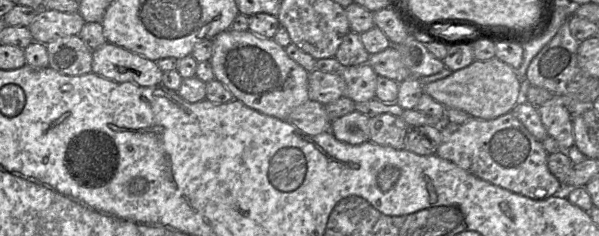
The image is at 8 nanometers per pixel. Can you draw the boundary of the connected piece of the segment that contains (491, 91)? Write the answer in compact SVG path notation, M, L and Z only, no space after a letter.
M496 56L489 60L474 60L470 65L453 71L449 76L423 84L427 93L444 107L464 110L472 117L495 119L511 112L523 99L523 82L518 72Z

